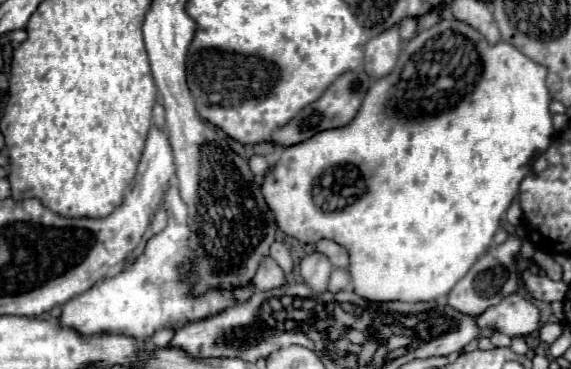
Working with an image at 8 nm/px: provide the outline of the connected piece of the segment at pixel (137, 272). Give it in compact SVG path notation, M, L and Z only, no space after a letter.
M176 185L168 189L164 197L164 209L168 213L168 225L162 233L154 235L146 243L142 257L138 257L134 265L124 267L122 273L114 277L106 277L96 287L68 301L62 307L62 317L60 317L62 325L70 325L84 335L114 331L114 333L134 335L144 341L150 339L156 329L168 327L170 319L178 319L178 321L200 319L230 305L232 301L244 301L254 295L254 289L246 287L234 291L208 291L204 297L192 297L188 283L180 279L180 273L176 269L176 265L194 259L186 249L190 229L186 225L186 205L180 199Z

